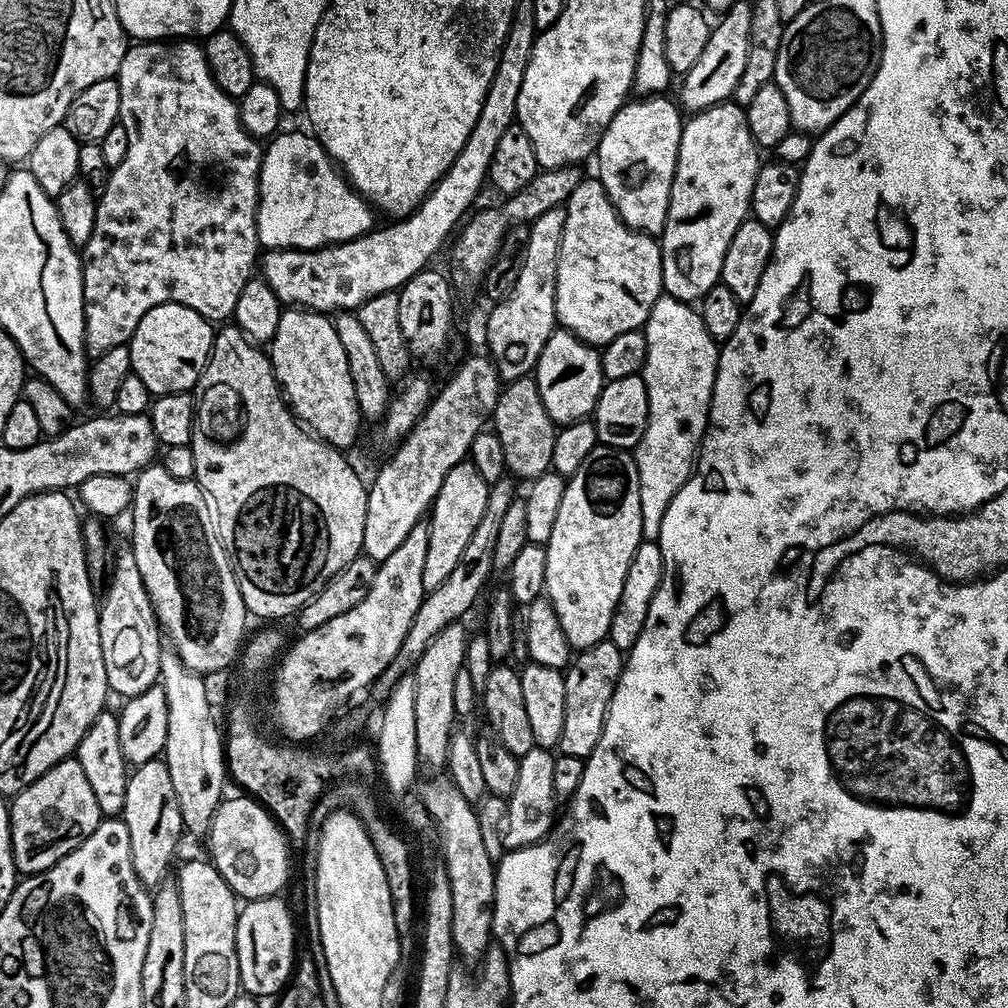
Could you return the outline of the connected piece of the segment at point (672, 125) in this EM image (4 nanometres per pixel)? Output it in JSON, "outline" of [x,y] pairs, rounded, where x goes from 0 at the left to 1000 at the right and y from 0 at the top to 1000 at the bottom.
{"outline":[[[656,93],[619,102],[601,125],[589,152],[589,159],[595,162],[593,177],[617,220],[648,236],[659,228],[675,148],[677,111],[672,100],[663,97]]]}

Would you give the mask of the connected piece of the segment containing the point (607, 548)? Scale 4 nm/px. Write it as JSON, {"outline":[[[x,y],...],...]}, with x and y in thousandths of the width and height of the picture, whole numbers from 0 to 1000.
{"outline":[[[592,442],[573,462],[569,471],[563,473],[558,502],[554,502],[554,514],[550,514],[550,526],[542,541],[542,594],[550,601],[558,629],[569,645],[584,643],[603,634],[605,617],[609,613],[609,601],[617,590],[617,577],[621,565],[629,554],[631,544],[637,539],[637,498],[633,498],[633,466],[626,447],[617,444]]]}

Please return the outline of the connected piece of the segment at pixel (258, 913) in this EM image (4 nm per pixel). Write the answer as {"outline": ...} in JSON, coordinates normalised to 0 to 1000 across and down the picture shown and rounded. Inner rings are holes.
{"outline":[[[277,888],[245,894],[234,911],[234,945],[239,981],[251,990],[277,989],[291,971],[294,954],[295,918],[290,915],[291,902]]]}

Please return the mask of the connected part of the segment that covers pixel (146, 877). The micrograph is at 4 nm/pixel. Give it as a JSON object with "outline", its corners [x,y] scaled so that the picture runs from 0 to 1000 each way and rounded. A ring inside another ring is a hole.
{"outline":[[[156,752],[130,763],[121,813],[125,823],[129,823],[129,847],[133,863],[144,881],[154,882],[168,872],[167,860],[175,849],[179,829],[184,828],[177,788],[173,788],[173,776],[169,776],[169,764],[163,759],[162,753]]]}

